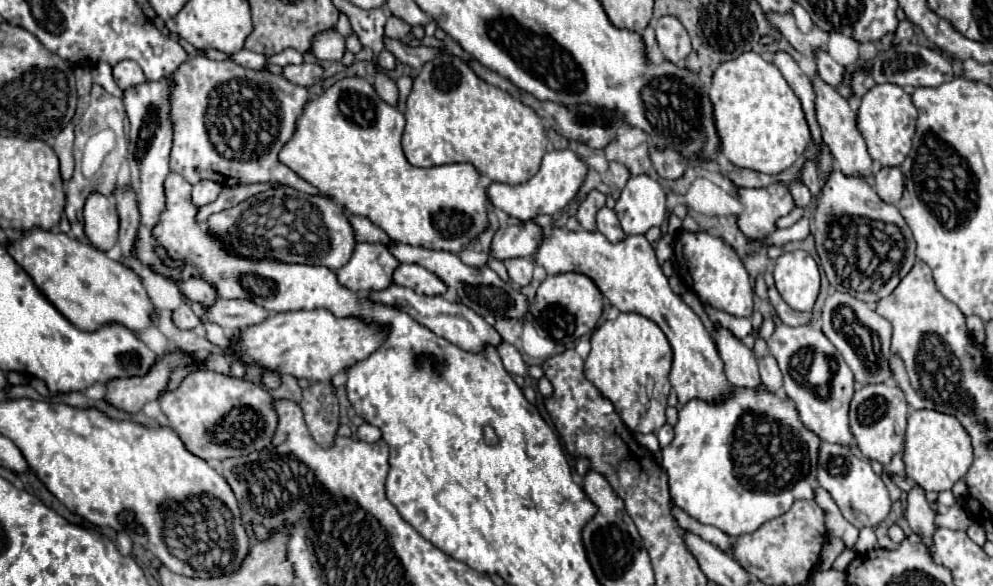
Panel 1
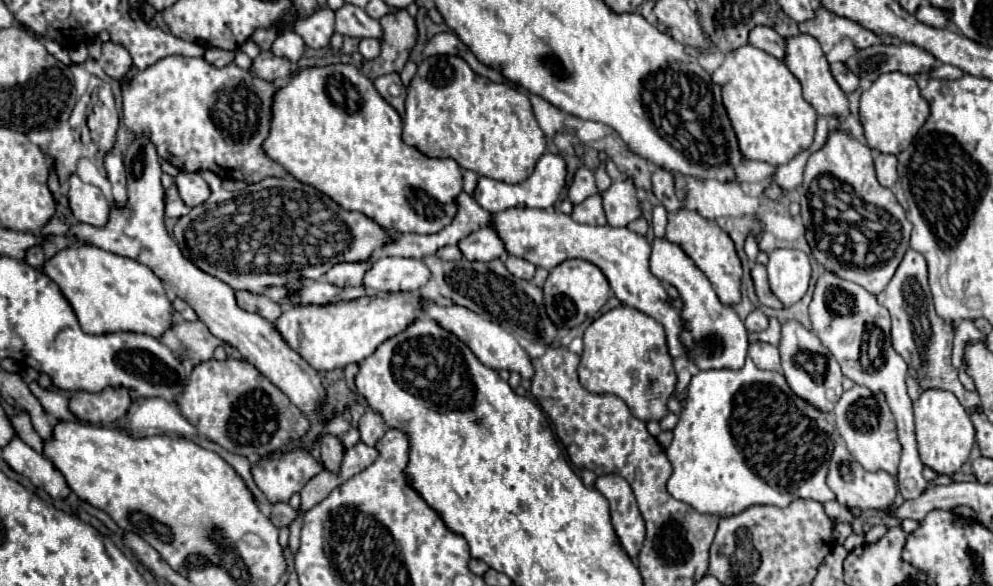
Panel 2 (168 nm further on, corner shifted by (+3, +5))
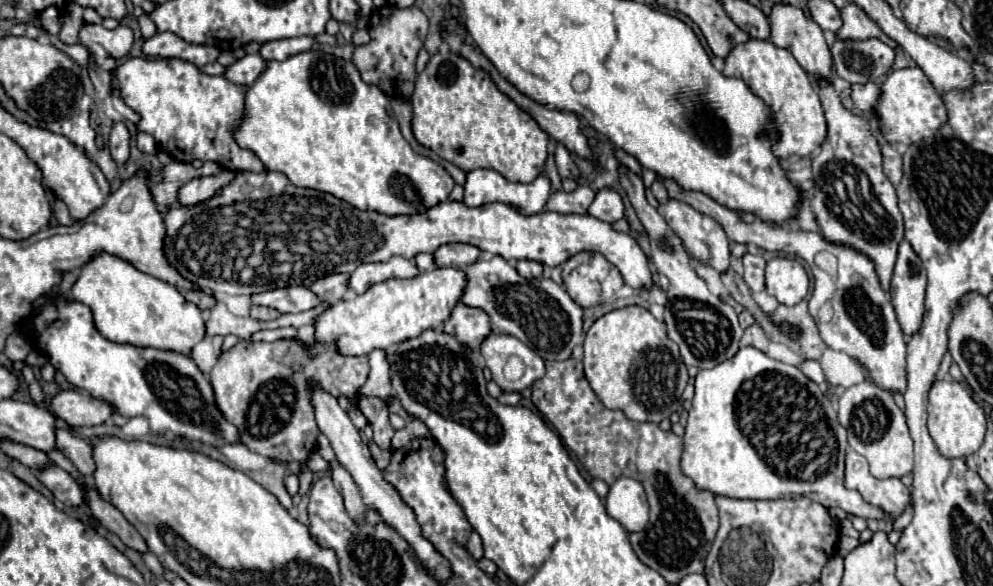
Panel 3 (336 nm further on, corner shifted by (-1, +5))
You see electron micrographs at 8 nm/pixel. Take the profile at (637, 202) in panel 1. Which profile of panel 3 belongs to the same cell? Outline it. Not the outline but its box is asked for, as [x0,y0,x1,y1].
[588,189,624,223]

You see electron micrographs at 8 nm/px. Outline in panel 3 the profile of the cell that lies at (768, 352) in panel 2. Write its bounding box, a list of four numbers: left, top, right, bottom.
[740,325,768,351]

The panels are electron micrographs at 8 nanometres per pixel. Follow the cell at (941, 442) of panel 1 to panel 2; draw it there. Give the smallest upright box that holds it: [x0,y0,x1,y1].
[912,389,974,475]

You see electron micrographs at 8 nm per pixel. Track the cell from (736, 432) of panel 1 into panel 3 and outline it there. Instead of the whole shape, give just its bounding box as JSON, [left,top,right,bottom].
[682,347,882,519]

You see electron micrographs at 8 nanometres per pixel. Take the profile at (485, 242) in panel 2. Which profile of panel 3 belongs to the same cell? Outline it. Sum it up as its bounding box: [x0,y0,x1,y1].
[434,243,480,269]

